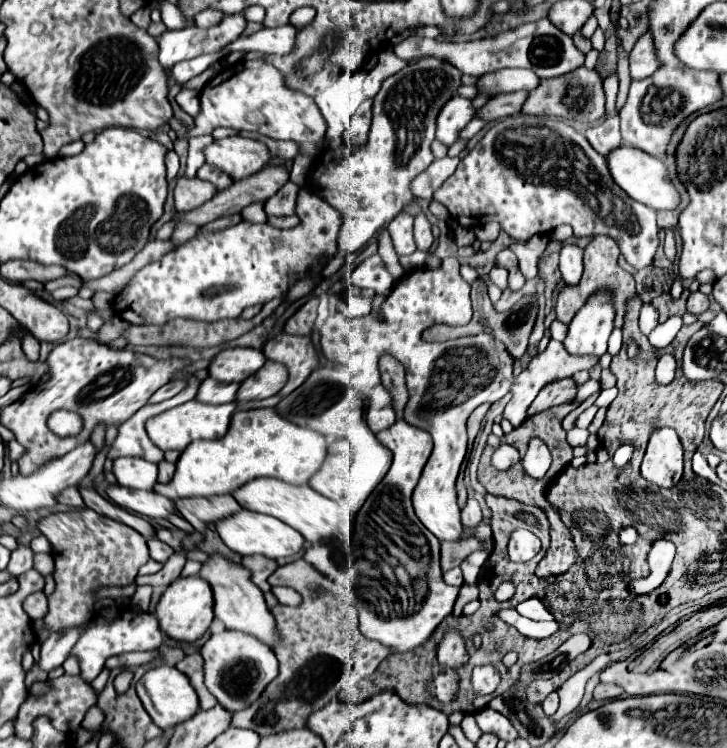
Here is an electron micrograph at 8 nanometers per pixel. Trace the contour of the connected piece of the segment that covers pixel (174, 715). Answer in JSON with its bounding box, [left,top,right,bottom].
[137,665,199,729]

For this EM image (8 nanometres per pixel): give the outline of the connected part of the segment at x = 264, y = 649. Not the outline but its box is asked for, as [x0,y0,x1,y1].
[199,619,277,713]

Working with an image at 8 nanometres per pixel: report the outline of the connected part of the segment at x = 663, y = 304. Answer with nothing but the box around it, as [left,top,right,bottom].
[653,289,689,319]

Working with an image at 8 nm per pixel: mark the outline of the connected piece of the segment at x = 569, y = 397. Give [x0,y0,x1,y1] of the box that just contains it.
[527,379,577,417]

